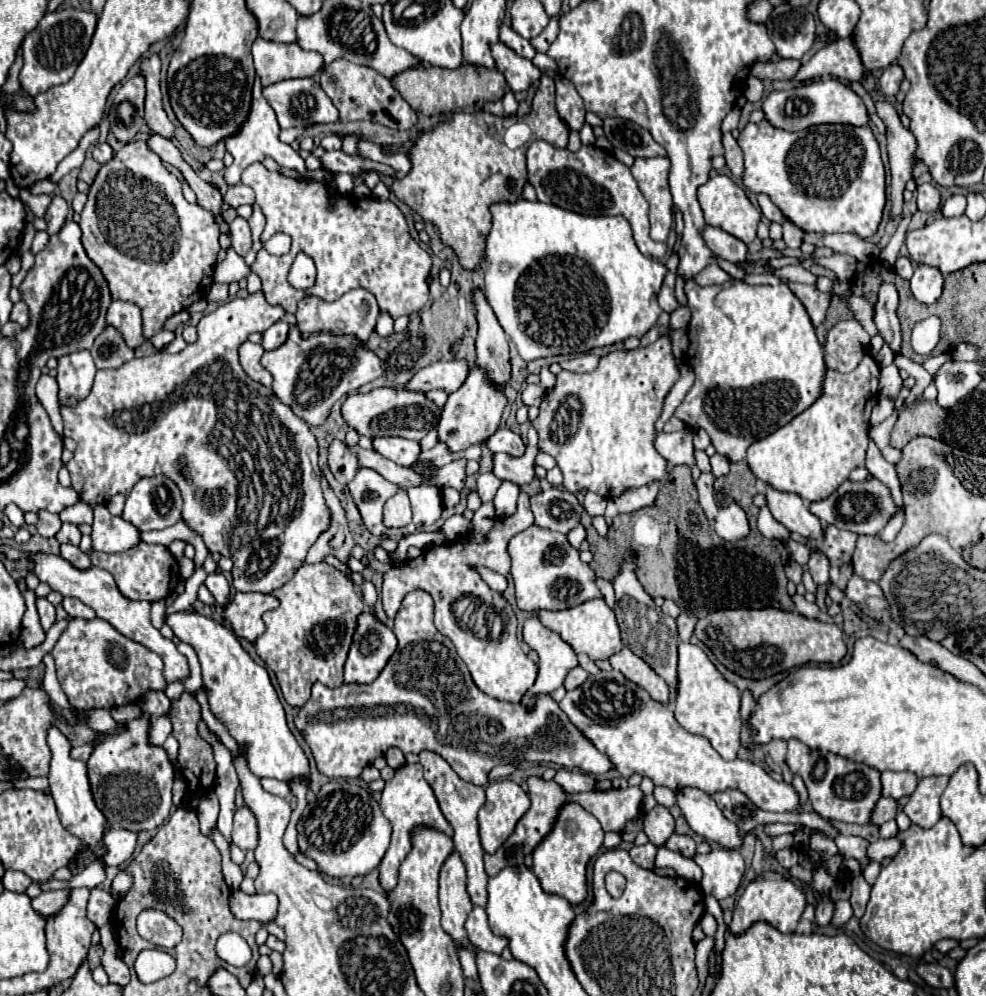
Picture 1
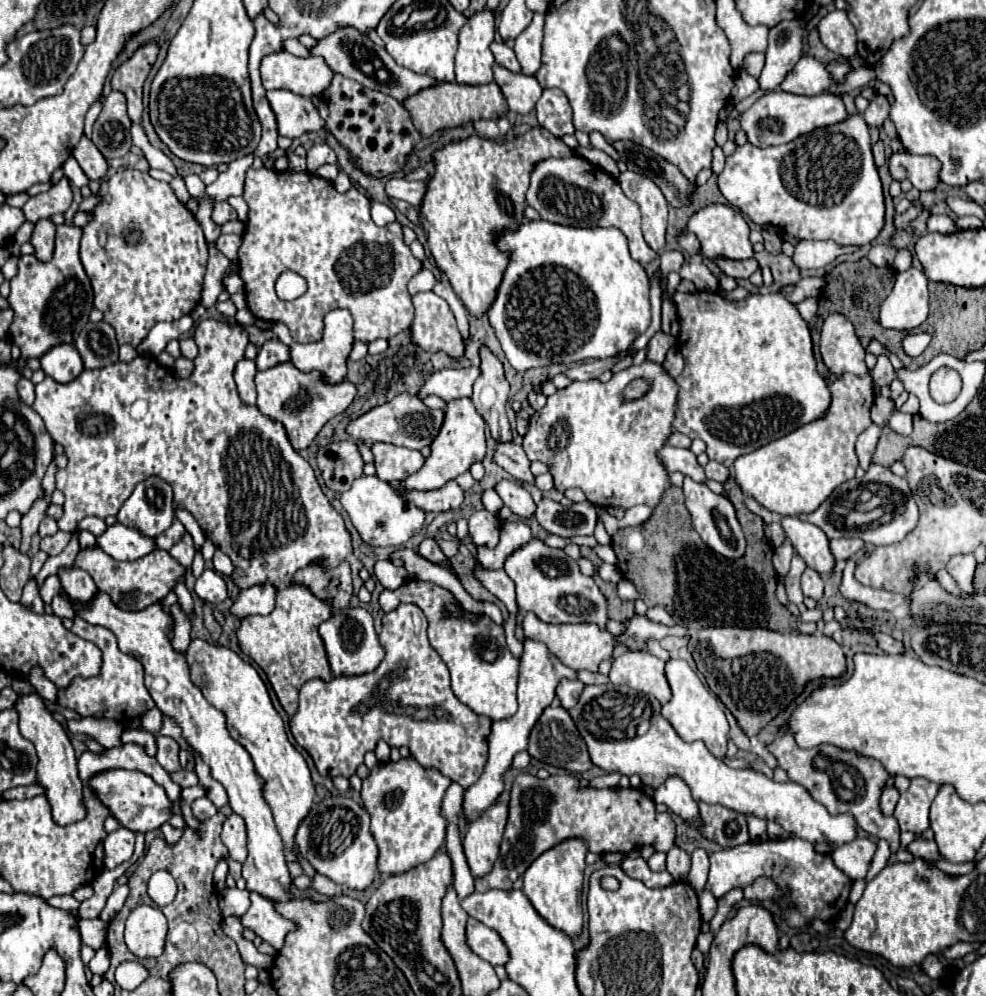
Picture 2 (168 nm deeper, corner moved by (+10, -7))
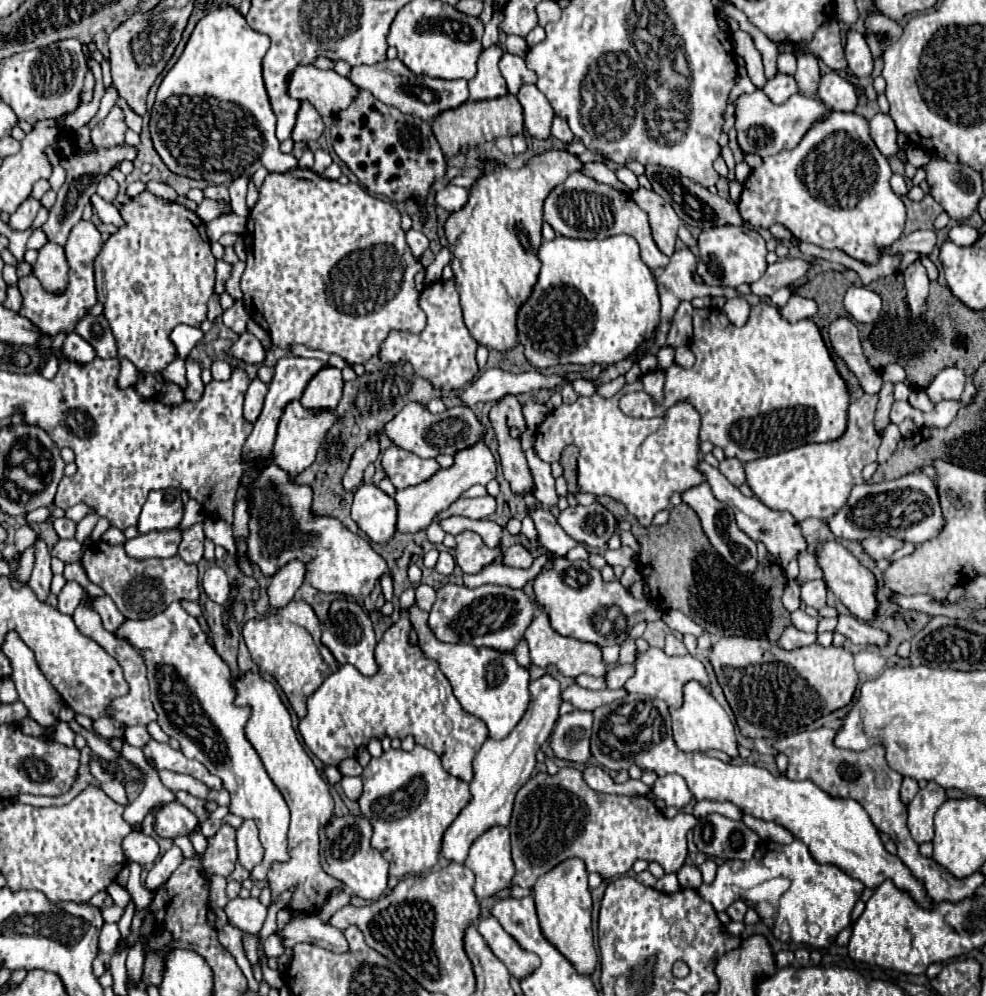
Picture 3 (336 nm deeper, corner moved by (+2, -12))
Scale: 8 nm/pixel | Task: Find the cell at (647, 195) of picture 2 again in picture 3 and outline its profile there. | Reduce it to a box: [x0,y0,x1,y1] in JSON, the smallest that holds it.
[631,186,681,256]

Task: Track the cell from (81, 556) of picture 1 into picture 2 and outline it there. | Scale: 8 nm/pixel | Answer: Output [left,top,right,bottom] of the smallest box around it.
[59,567,97,607]

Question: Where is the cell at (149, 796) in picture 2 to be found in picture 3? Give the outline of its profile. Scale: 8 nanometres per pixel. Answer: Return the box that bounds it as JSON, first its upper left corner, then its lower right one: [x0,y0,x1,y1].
[153,804,199,838]

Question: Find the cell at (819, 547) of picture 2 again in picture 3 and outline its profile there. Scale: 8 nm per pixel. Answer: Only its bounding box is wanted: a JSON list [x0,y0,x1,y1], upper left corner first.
[817,540,877,620]

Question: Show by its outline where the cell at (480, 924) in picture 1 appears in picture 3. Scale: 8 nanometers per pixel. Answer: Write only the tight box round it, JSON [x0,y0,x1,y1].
[477,918,539,980]

